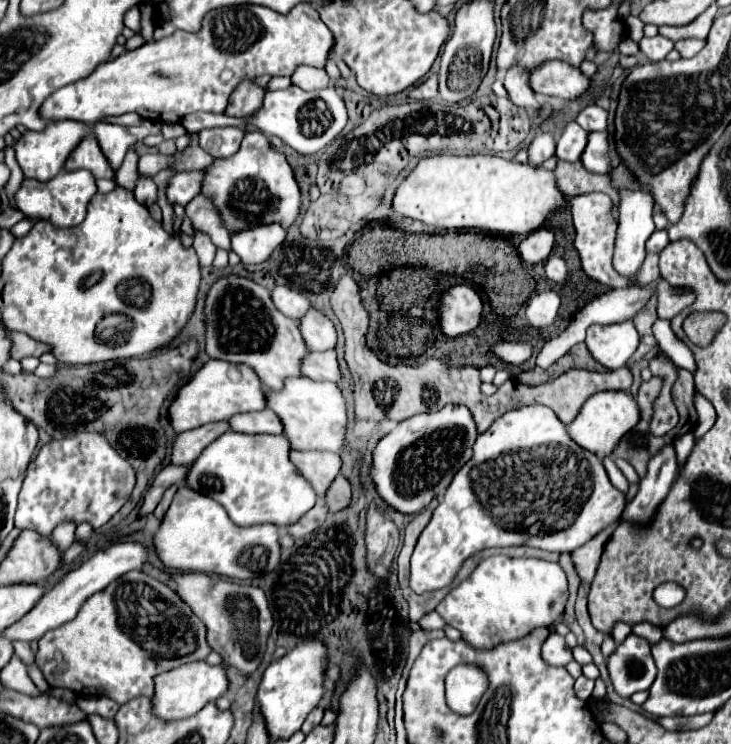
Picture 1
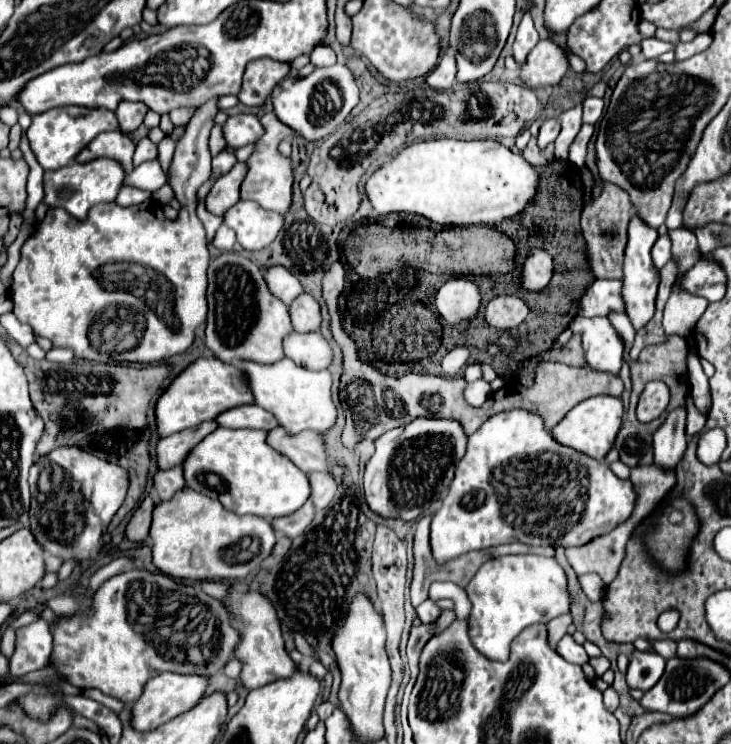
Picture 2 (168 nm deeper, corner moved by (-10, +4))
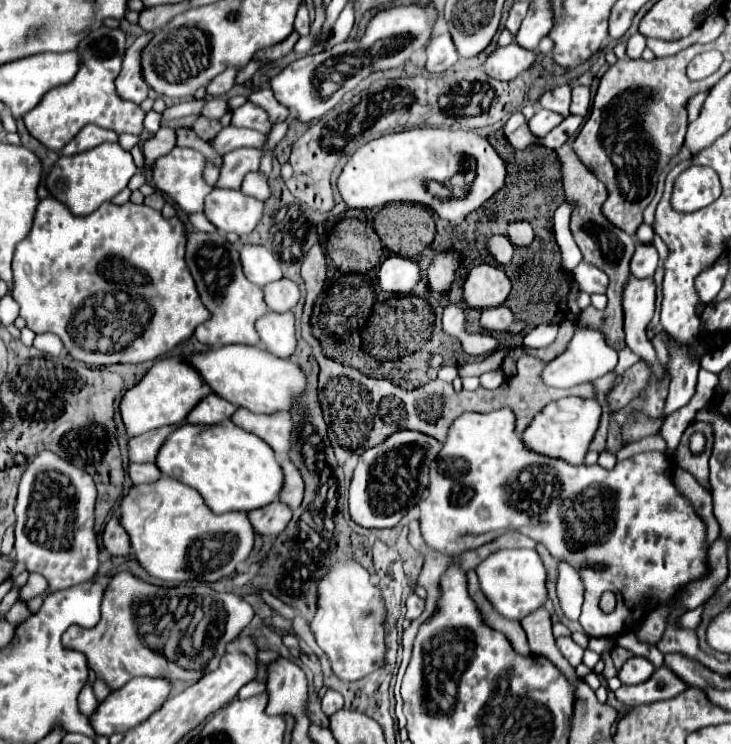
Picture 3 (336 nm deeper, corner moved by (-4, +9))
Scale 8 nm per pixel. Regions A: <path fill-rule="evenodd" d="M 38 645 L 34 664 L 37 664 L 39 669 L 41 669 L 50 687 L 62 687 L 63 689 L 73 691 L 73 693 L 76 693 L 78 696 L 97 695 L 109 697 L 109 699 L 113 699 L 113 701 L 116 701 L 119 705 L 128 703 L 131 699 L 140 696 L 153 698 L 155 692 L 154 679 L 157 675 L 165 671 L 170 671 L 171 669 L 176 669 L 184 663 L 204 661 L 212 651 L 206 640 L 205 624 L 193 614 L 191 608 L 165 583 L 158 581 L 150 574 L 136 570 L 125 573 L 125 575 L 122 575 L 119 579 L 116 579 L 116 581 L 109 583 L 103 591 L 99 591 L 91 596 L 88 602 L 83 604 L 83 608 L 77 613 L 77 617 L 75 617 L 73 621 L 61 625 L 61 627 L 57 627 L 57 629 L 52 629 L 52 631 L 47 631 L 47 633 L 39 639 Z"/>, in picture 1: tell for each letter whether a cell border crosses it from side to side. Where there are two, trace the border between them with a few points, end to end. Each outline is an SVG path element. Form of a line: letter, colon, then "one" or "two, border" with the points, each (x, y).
A: one

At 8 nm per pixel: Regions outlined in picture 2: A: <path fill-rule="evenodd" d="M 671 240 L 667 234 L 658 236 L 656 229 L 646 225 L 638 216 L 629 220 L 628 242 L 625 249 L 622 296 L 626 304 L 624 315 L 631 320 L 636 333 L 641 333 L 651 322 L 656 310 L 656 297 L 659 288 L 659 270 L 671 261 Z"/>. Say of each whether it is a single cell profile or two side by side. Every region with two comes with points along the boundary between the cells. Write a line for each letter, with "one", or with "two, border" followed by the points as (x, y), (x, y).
A: two, border (658, 236), (651, 247), (650, 257), (654, 265), (659, 269)

